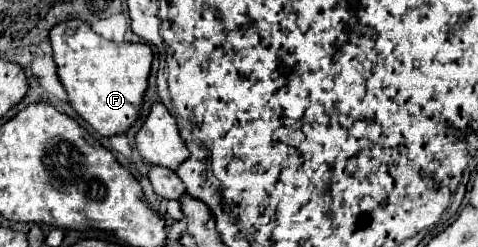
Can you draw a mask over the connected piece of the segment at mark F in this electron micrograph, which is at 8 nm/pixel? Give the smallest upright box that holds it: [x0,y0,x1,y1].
[49,19,153,137]

